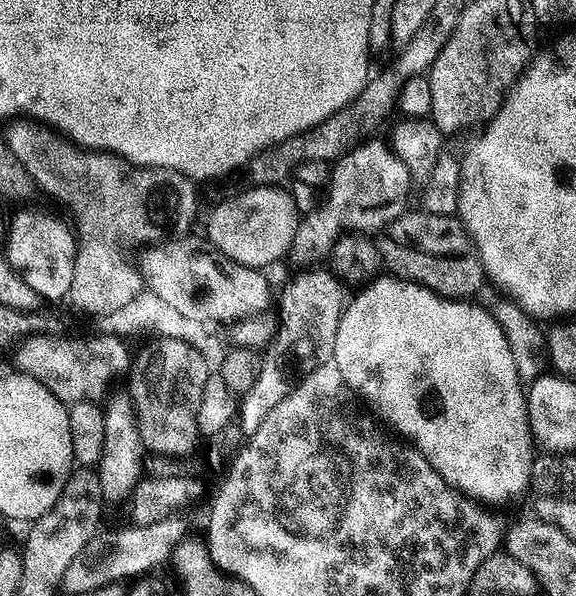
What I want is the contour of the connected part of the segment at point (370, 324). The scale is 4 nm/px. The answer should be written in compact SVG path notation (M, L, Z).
M393 274L385 275L371 279L367 283L371 284L355 300L353 297L342 311L340 326L336 330L332 362L340 370L344 382L387 429L393 430L403 441L409 442L430 463L432 470L436 470L436 474L440 474L440 478L444 478L444 482L451 484L457 492L463 492L480 502L493 504L492 502L508 500L512 496L520 495L524 490L527 491L536 445L528 422L524 381L516 370L504 330L498 325L496 318L492 318L489 310L483 305L481 308L480 305L474 304L478 302L471 302L469 299L450 300L446 296L436 294L431 288L425 288L423 284L417 284L415 280L403 280Z

